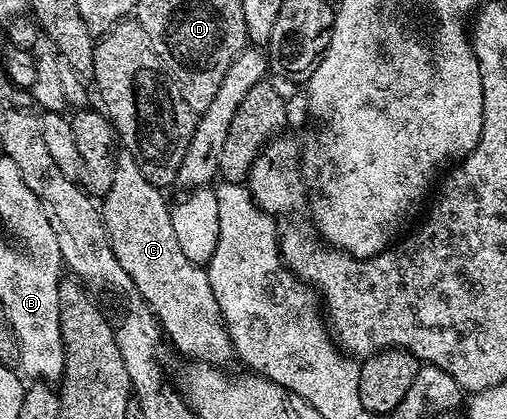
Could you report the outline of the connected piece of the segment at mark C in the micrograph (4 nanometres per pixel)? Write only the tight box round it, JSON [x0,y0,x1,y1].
[101,149,233,365]

